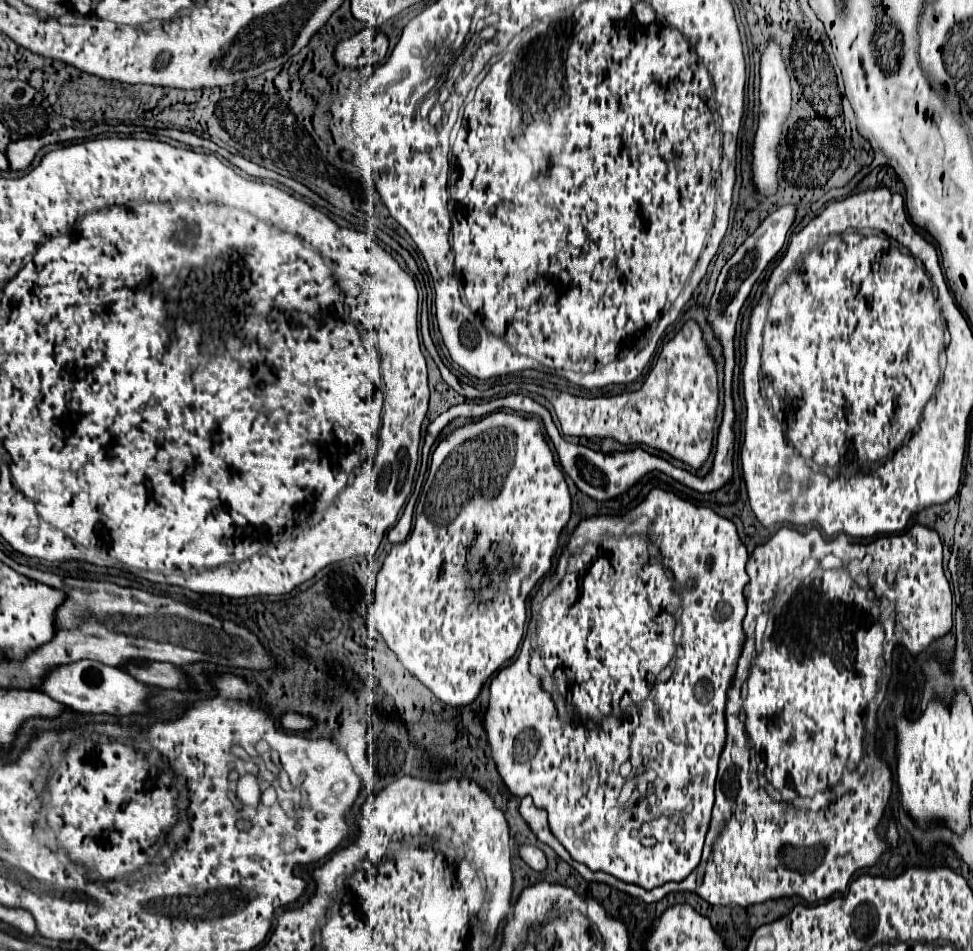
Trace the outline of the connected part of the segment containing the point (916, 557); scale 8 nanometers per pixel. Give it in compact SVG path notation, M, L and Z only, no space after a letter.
M914 524L902 534L878 536L870 552L874 562L870 566L870 582L886 576L894 582L894 608L896 608L896 636L902 638L902 646L918 656L930 648L930 644L952 630L952 592L942 570L942 540L936 530Z

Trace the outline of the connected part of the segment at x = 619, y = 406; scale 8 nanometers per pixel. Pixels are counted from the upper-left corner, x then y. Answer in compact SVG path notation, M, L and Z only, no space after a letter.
M688 320L678 334L662 346L656 364L638 392L624 392L608 398L582 398L570 392L550 392L548 400L556 410L562 432L568 436L614 438L628 446L646 444L698 470L708 460L714 442L718 410L716 360L706 346L698 322Z

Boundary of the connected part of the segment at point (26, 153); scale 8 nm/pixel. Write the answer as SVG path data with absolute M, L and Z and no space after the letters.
M64 128L60 132L54 132L54 134L46 134L46 136L40 136L40 138L24 138L24 140L16 140L8 146L6 150L6 156L8 156L8 162L10 162L10 168L12 170L24 170L30 166L30 162L34 160L34 156L38 154L38 150L46 144L56 144L56 142L62 142L64 140L74 140L76 138L76 130L74 128Z

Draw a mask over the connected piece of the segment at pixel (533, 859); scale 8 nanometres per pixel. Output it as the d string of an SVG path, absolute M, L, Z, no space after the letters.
M522 846L520 856L532 870L538 870L538 872L542 872L546 868L546 864L548 864L544 852L540 848L536 848L536 846Z

